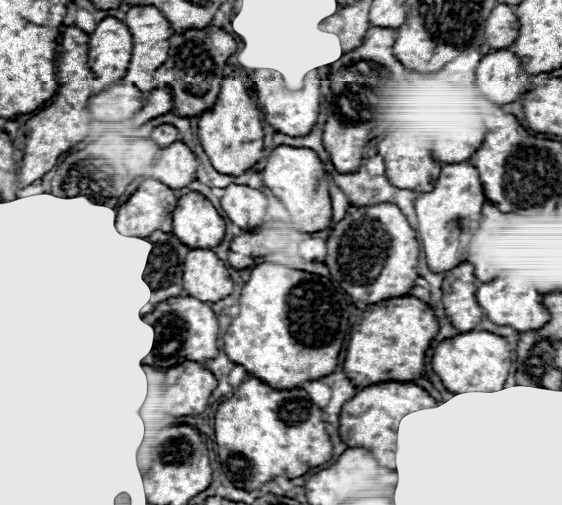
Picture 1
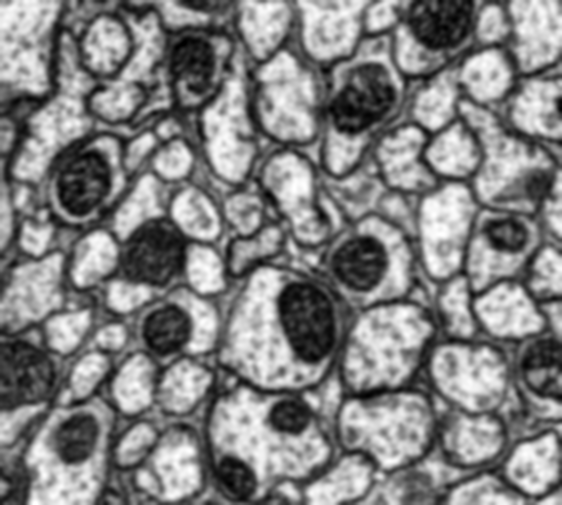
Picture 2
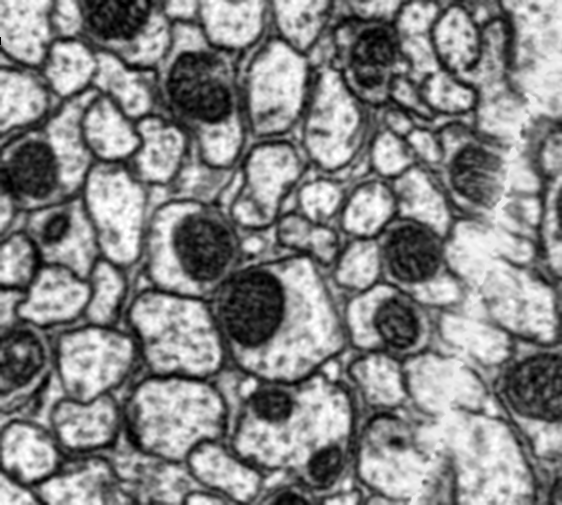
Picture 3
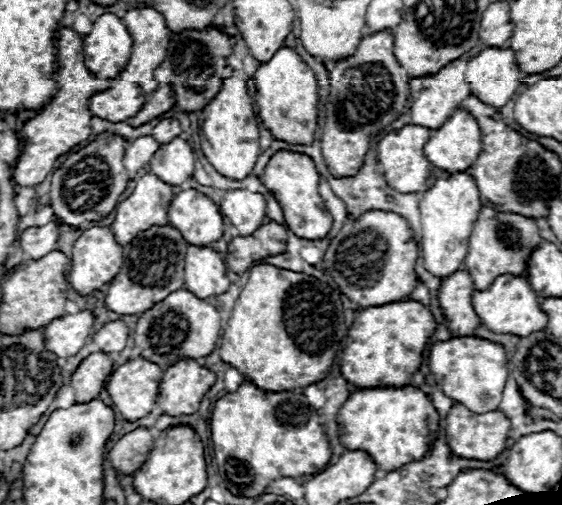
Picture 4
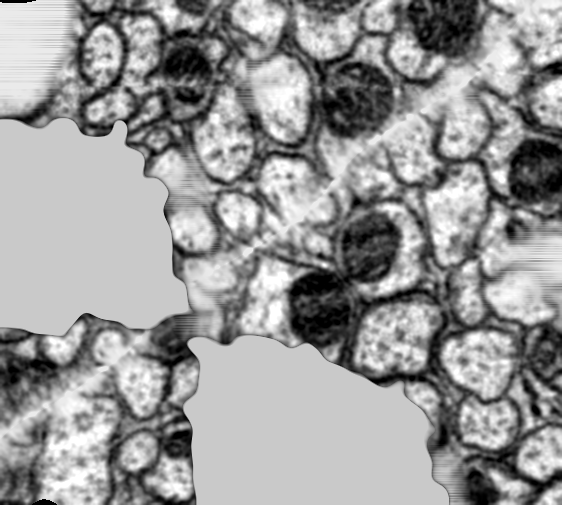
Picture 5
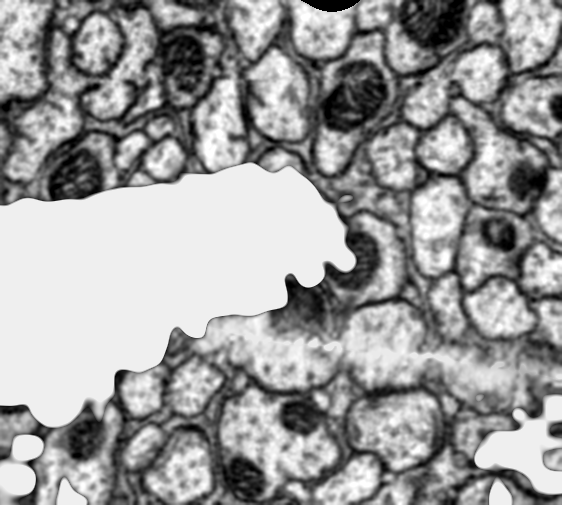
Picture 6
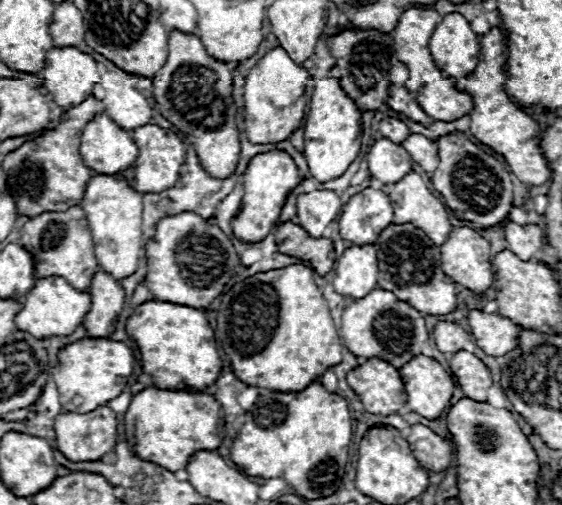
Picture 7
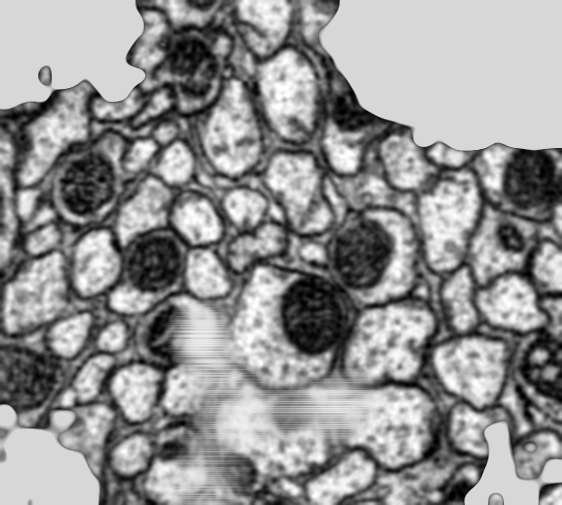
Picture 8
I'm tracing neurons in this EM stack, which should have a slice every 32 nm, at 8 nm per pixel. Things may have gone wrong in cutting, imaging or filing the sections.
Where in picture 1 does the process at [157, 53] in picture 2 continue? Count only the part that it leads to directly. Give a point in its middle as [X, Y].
[151, 32]

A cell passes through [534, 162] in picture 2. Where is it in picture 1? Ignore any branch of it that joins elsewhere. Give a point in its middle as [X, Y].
[523, 175]

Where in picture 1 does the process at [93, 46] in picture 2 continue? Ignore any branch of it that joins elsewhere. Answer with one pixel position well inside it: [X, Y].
[110, 44]

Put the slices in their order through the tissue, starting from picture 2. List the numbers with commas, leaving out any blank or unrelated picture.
2, 6, 7, 4, 3, 8, 5, 1

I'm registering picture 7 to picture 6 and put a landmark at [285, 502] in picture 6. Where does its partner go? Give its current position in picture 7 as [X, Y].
[285, 500]

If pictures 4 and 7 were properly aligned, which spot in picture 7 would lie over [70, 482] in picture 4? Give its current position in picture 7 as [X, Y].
[491, 482]

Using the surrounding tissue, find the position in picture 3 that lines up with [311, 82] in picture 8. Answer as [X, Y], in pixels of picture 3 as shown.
[253, 73]

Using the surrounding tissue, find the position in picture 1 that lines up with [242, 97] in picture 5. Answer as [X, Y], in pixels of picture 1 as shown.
[249, 91]

